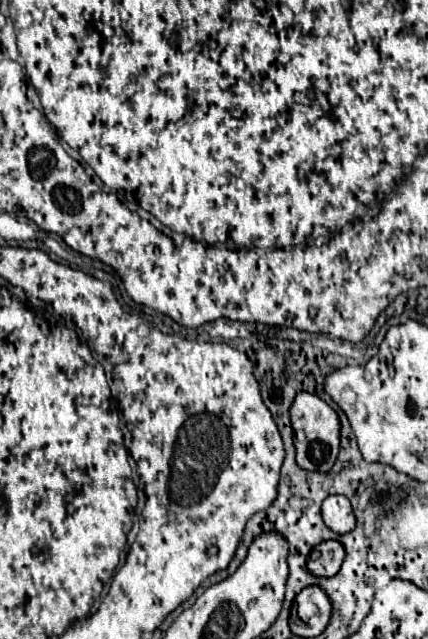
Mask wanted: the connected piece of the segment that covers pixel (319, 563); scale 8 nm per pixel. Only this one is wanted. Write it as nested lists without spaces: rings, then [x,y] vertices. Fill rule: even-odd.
[[[323,541],[321,545],[315,547],[319,551],[319,557],[315,559],[309,559],[307,561],[307,569],[313,573],[313,575],[321,575],[321,577],[333,577],[343,561],[345,561],[345,547],[339,543],[339,541]]]

